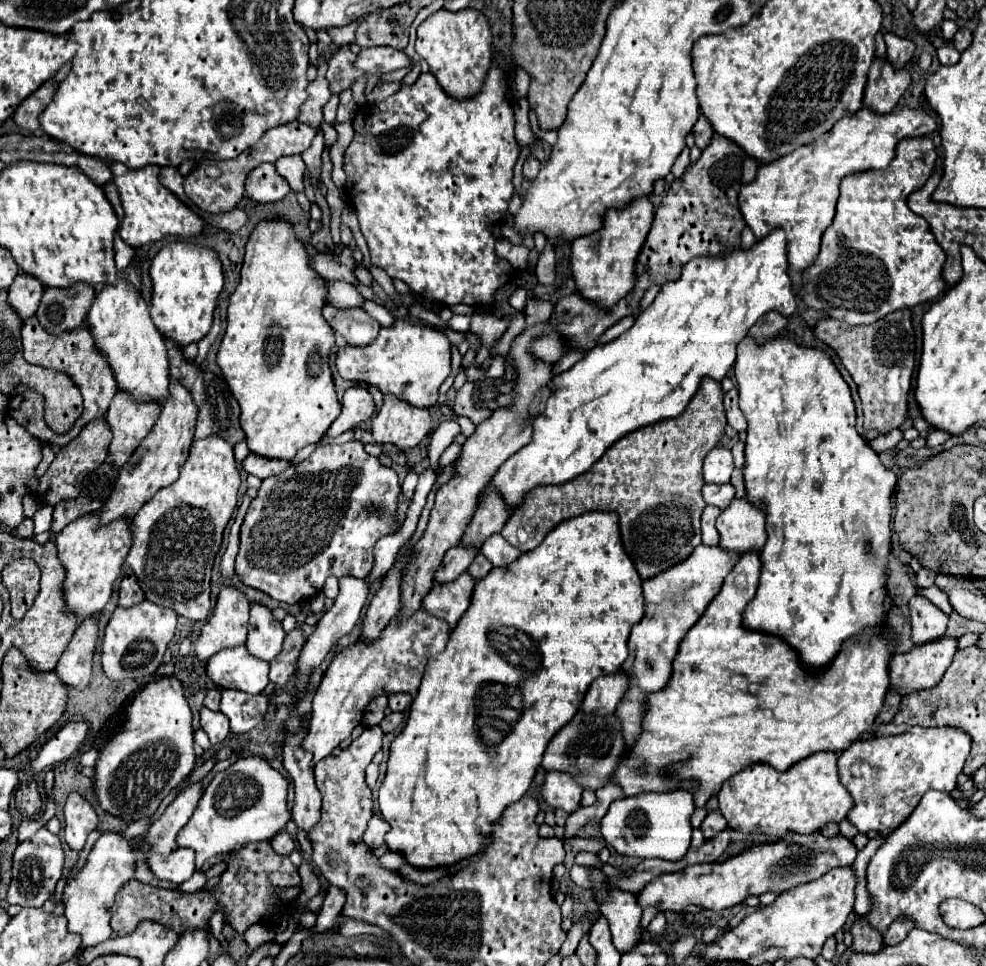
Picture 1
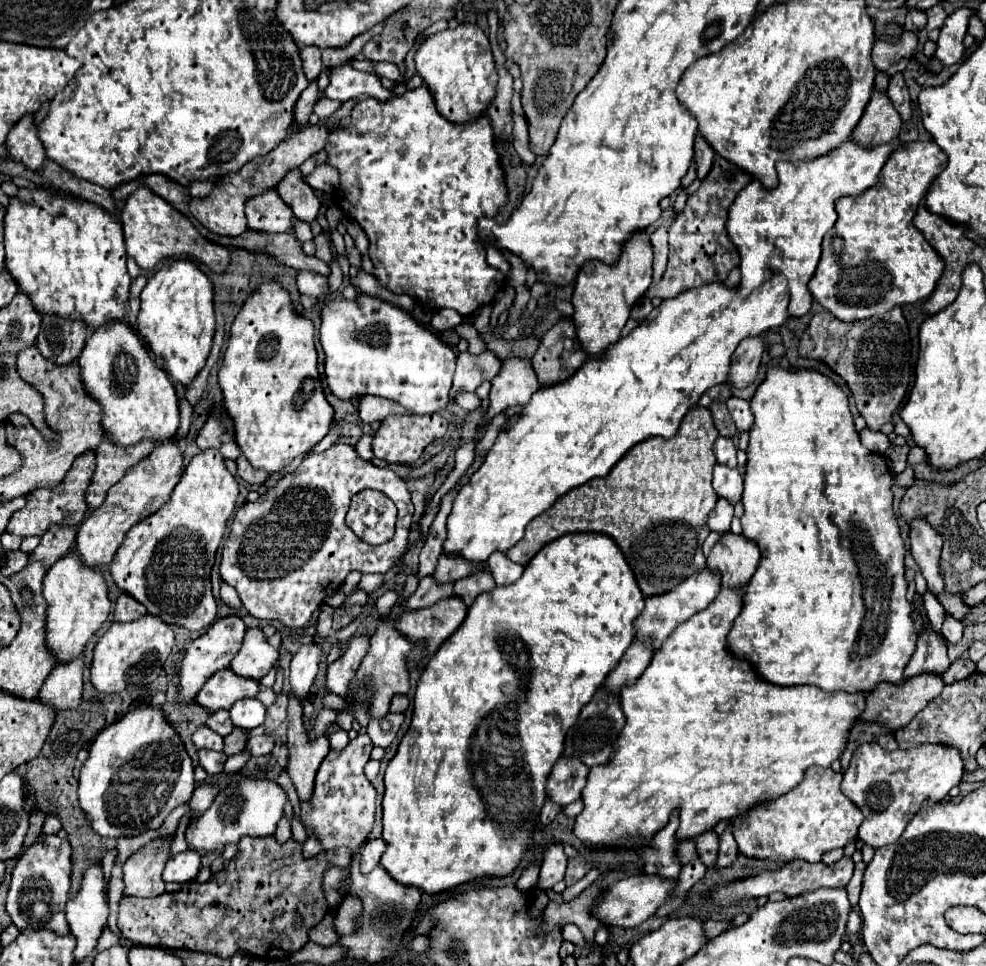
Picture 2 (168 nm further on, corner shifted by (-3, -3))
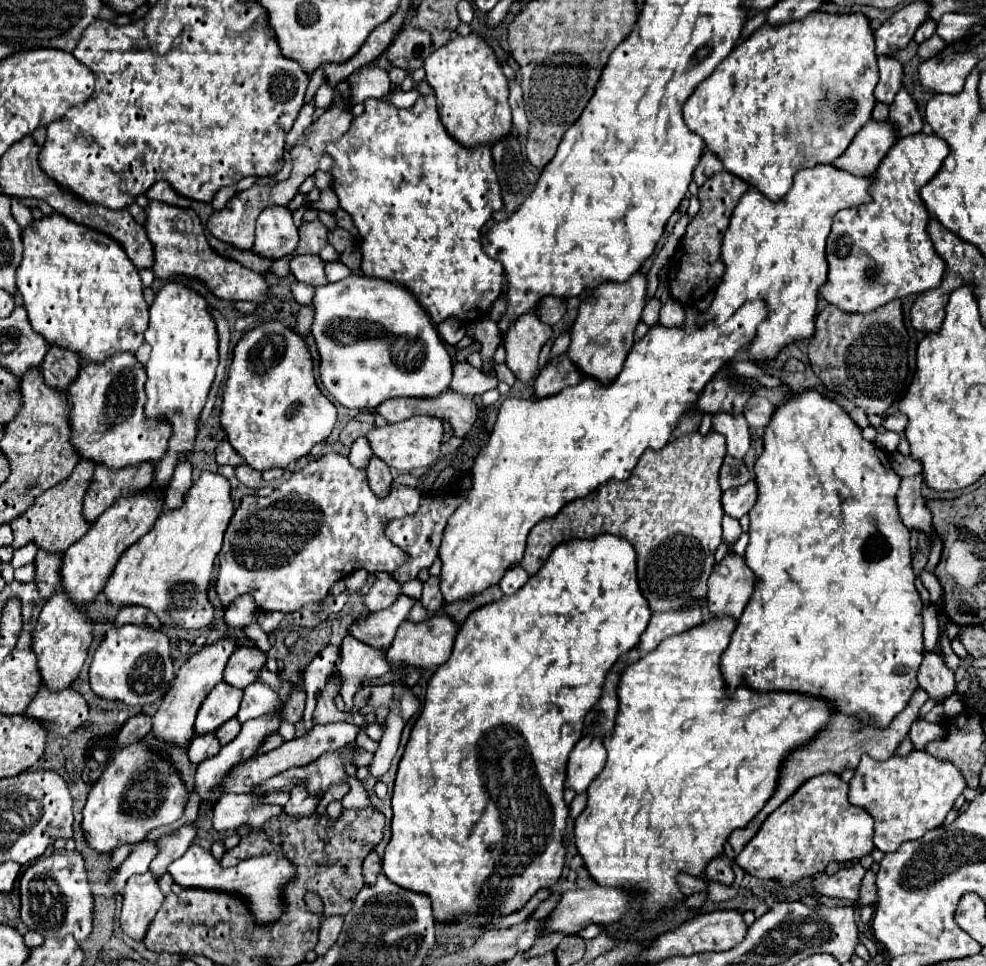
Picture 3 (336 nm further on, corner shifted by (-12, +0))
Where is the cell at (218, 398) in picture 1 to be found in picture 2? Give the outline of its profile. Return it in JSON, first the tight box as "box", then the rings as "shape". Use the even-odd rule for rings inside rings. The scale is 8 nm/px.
{"box":[197,404,241,460],"shape":[[[215,404],[211,408],[209,418],[207,418],[205,426],[201,428],[201,432],[197,436],[197,446],[201,450],[213,446],[227,460],[237,460],[241,456],[241,448],[235,442],[233,418],[229,416],[229,412],[227,412],[227,408],[223,404]]]}

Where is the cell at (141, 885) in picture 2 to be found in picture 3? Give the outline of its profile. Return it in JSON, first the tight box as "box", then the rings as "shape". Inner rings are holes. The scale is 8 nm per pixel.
{"box":[120,871,164,943],"shape":[[[150,871],[144,875],[130,877],[122,901],[122,915],[120,915],[122,931],[138,943],[144,941],[146,929],[152,923],[154,915],[158,913],[162,901],[164,895],[158,887],[158,881],[152,879]]]}

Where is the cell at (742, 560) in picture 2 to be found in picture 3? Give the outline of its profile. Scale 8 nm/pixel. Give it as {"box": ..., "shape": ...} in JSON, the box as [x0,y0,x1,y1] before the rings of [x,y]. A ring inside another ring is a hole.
{"box":[706,553,754,619],"shape":[[[728,553],[708,579],[706,607],[712,617],[738,619],[754,591],[754,575],[744,565],[744,559]]]}

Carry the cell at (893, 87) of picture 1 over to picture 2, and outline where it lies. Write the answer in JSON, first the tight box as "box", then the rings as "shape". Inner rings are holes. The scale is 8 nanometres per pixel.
{"box":[853,90,901,146],"shape":[[[873,90],[871,100],[855,126],[853,140],[861,146],[875,146],[879,142],[889,142],[899,136],[901,130],[901,116],[893,108],[889,96],[885,92]]]}

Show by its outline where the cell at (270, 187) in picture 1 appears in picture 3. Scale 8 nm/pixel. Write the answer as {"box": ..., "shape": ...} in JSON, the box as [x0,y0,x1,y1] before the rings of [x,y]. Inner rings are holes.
{"box":[254,207,298,259],"shape":[[[284,207],[264,209],[256,223],[256,245],[254,253],[266,259],[280,259],[290,255],[298,245],[298,229],[294,225],[292,213]]]}

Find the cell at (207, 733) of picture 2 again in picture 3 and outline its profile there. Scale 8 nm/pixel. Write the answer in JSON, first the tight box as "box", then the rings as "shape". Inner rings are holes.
{"box":[188,733,220,765],"shape":[[[208,733],[208,737],[194,737],[192,739],[192,743],[188,747],[188,759],[192,765],[198,765],[208,757],[218,755],[218,751],[220,751],[220,743],[218,743],[216,735]]]}

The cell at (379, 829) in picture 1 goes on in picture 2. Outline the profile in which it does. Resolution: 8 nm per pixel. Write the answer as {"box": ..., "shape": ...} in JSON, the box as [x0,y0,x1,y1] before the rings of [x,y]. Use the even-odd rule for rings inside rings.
{"box":[361,838,385,872],"shape":[[[381,838],[367,840],[361,850],[361,872],[371,872],[375,866],[379,866],[381,854],[385,852],[385,842]]]}

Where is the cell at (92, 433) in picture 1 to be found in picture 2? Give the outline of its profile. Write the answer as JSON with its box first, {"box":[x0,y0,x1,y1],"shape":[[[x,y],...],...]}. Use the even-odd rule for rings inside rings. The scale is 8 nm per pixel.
{"box":[7,452,95,536],"shape":[[[83,452],[81,456],[75,458],[73,466],[69,468],[69,472],[65,474],[63,482],[57,484],[55,488],[43,488],[43,490],[35,490],[27,496],[27,506],[13,512],[9,524],[7,524],[7,532],[9,534],[17,534],[17,536],[43,536],[51,524],[79,524],[85,520],[87,514],[87,500],[85,500],[85,492],[87,486],[91,482],[91,476],[95,472],[95,452]]]}

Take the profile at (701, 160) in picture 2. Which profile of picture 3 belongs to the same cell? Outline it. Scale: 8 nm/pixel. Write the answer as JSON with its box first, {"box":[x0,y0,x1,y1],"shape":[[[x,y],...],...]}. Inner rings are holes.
{"box":[694,151,724,187],"shape":[[[706,151],[706,153],[702,155],[702,159],[700,159],[698,167],[694,169],[694,183],[700,187],[708,177],[716,175],[716,173],[718,173],[718,171],[722,171],[722,169],[724,169],[724,167],[722,167],[720,159],[718,159],[716,155],[712,155],[710,151]]]}

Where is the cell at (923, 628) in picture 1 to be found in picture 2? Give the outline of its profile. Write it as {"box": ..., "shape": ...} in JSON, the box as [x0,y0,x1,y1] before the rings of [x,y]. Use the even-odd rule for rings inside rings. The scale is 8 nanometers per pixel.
{"box":[905,622,951,676],"shape":[[[925,622],[925,628],[917,638],[915,652],[905,666],[905,676],[917,676],[923,672],[943,674],[949,664],[951,662],[947,658],[947,640],[941,632],[935,632],[929,622]]]}

